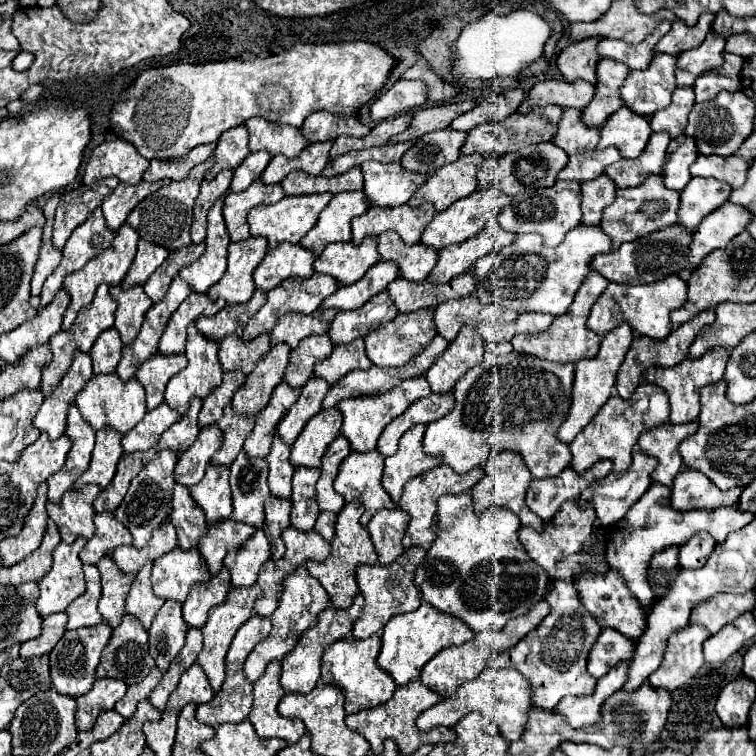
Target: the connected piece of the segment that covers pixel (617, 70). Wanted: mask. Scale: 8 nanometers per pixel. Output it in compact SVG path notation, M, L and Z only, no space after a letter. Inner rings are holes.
M603 58L597 66L597 94L591 100L591 104L583 110L583 122L587 126L603 126L607 122L607 116L617 112L623 106L623 98L619 96L619 86L623 86L623 80L629 76L631 68L627 64Z

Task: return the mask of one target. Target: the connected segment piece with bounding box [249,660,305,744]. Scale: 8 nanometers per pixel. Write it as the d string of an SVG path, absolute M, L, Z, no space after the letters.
M273 660L255 682L253 688L253 708L249 712L249 720L253 722L259 738L283 738L285 742L297 742L305 734L305 724L301 720L279 716L279 702L285 696L283 686L279 684L281 662Z

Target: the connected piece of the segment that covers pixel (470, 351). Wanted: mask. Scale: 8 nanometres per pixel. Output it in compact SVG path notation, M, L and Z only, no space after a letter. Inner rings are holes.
M463 326L449 348L427 370L427 380L433 392L451 392L455 382L483 358L485 342L473 326Z

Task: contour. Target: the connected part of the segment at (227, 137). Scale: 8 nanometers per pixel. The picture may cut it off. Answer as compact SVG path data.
M245 124L229 128L227 132L223 132L223 136L217 142L215 148L215 164L213 168L207 172L205 178L215 178L221 170L229 168L235 170L243 158L247 158L249 154L249 134Z

